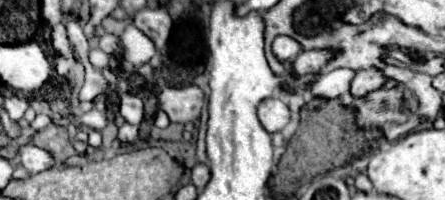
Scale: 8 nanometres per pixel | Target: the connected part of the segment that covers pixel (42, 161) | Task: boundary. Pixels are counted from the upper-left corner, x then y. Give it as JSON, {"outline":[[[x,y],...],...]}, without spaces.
{"outline":[[[25,144],[19,148],[19,158],[21,158],[21,164],[29,170],[29,174],[35,174],[35,172],[41,172],[45,168],[51,168],[53,166],[53,158],[49,152],[33,146],[33,144]]]}

